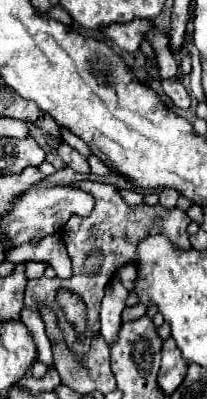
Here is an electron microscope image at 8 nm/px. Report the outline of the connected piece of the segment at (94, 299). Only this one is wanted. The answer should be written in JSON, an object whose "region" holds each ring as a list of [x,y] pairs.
{"region":[[[81,180],[81,182],[71,182],[71,188],[79,188],[89,192],[95,198],[95,208],[89,216],[71,216],[69,222],[65,224],[61,236],[63,242],[67,246],[71,264],[73,264],[73,274],[71,278],[37,278],[37,280],[29,280],[27,288],[25,288],[25,308],[31,310],[41,310],[41,306],[49,306],[53,308],[55,304],[55,292],[57,288],[69,288],[73,292],[77,292],[85,302],[87,302],[87,340],[83,344],[77,344],[73,340],[73,336],[69,334],[69,330],[63,330],[63,340],[67,344],[67,348],[77,354],[77,360],[83,358],[83,354],[87,354],[89,344],[97,334],[99,334],[99,308],[101,308],[101,298],[105,294],[105,286],[109,284],[109,280],[113,278],[113,272],[117,268],[121,268],[125,262],[135,262],[137,254],[137,242],[143,236],[149,234],[165,234],[169,236],[169,240],[173,240],[173,244],[177,244],[179,248],[187,250],[189,244],[189,234],[187,234],[187,226],[189,226],[189,216],[179,210],[179,208],[165,208],[161,204],[155,206],[147,206],[147,204],[139,204],[139,206],[127,206],[121,200],[119,188],[111,186],[111,184],[99,184],[99,182],[89,182],[89,180]]]}

